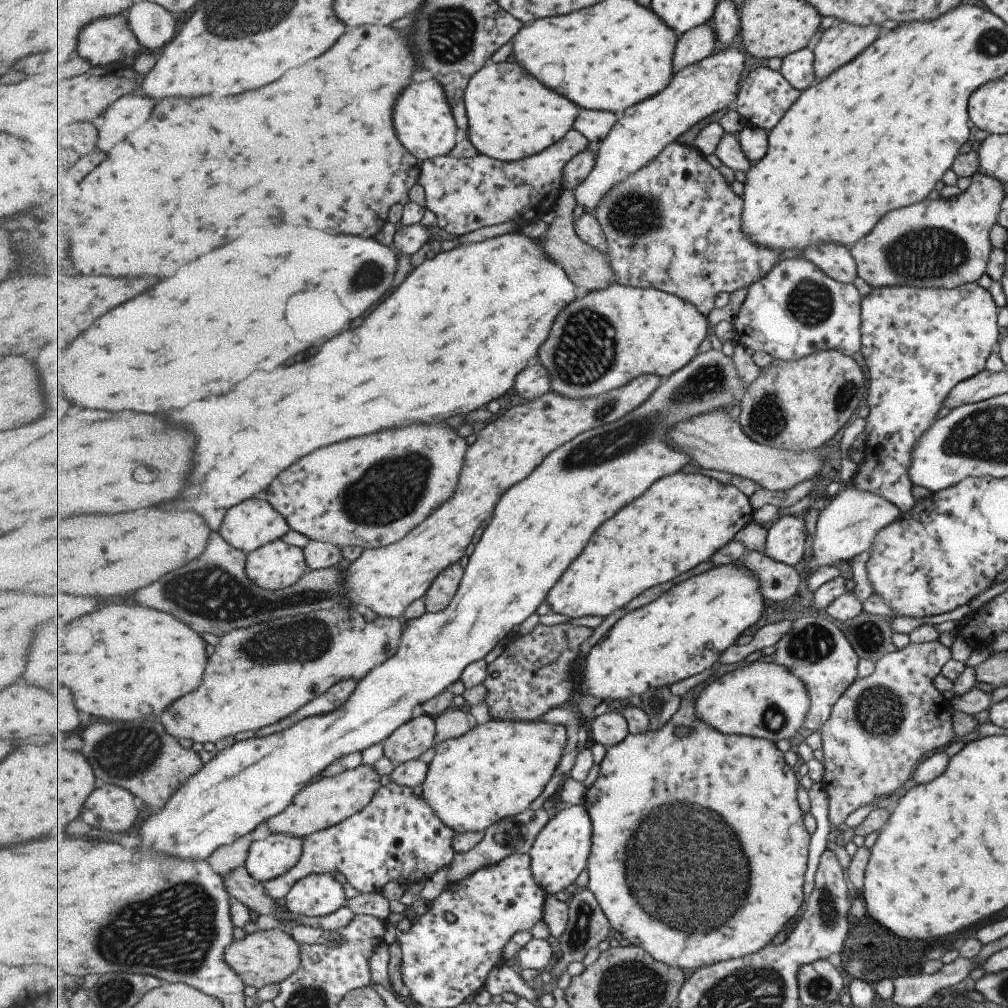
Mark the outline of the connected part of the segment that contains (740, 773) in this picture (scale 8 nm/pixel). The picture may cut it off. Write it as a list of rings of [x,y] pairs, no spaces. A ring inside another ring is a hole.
[[[686,692],[683,694],[682,704],[677,714],[661,730],[647,731],[643,734],[629,733],[623,742],[612,746],[599,764],[598,778],[587,788],[585,806],[590,811],[591,820],[594,822],[587,886],[597,897],[601,908],[611,921],[612,928],[626,938],[631,945],[643,948],[653,958],[669,966],[696,971],[699,968],[713,965],[713,962],[719,962],[719,960],[738,959],[759,952],[769,945],[781,930],[787,928],[787,924],[799,914],[803,900],[805,900],[804,886],[813,835],[807,832],[805,812],[798,799],[800,777],[798,773],[795,773],[795,769],[785,762],[783,752],[777,748],[775,742],[749,735],[723,734],[715,730],[713,726],[711,728],[705,726],[703,720],[695,712],[695,702],[697,698],[692,698],[691,693]],[[679,726],[688,726],[691,732],[687,736],[679,736],[675,732]]]

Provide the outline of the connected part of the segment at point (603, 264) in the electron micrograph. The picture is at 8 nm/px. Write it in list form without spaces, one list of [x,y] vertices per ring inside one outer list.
[[[564,189],[559,195],[557,204],[553,207],[555,222],[549,226],[542,237],[543,248],[549,254],[549,258],[553,256],[565,268],[575,285],[588,292],[599,292],[599,290],[605,290],[605,288],[609,288],[609,286],[616,283],[614,268],[606,253],[593,248],[593,246],[577,236],[575,226],[573,226],[575,206],[579,206],[575,191]]]

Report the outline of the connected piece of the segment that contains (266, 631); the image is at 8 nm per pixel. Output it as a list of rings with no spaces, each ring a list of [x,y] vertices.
[[[354,608],[320,610],[286,616],[223,634],[219,646],[211,649],[215,652],[213,656],[210,651],[201,688],[178,698],[158,720],[175,738],[187,738],[201,744],[214,743],[249,730],[255,733],[281,722],[347,678],[361,682],[377,666],[397,654],[405,625],[404,620],[399,618],[377,615],[374,620],[367,621],[362,615],[361,611]]]

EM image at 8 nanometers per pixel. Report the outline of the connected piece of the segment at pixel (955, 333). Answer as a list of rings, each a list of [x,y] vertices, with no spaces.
[[[976,282],[971,284],[962,284],[961,286],[956,286],[955,288],[951,289],[915,288],[915,286],[881,286],[881,288],[871,287],[869,293],[863,296],[863,360],[864,366],[867,369],[867,402],[865,404],[868,406],[869,411],[868,415],[865,417],[865,426],[862,432],[865,435],[865,440],[862,448],[863,460],[859,462],[859,464],[857,465],[857,470],[853,475],[853,478],[851,478],[849,484],[846,484],[845,486],[849,485],[851,488],[855,488],[855,490],[861,490],[861,492],[871,492],[871,494],[877,494],[879,498],[883,498],[883,500],[891,502],[893,506],[897,506],[900,512],[910,512],[911,507],[916,502],[916,500],[913,499],[913,496],[911,496],[912,483],[909,480],[909,476],[907,476],[907,468],[909,468],[909,462],[911,462],[911,448],[913,448],[913,446],[915,446],[915,442],[917,442],[917,440],[921,438],[921,434],[923,434],[923,432],[925,432],[925,430],[927,430],[927,428],[929,428],[931,424],[935,424],[935,421],[937,420],[935,416],[939,411],[939,408],[942,407],[943,400],[945,400],[945,396],[949,394],[949,390],[951,390],[951,388],[953,388],[955,384],[959,384],[959,382],[961,382],[962,380],[971,378],[972,376],[975,376],[975,374],[979,374],[979,372],[985,369],[985,361],[987,360],[987,357],[991,354],[993,346],[997,343],[997,338],[999,338],[999,330],[997,330],[997,324],[995,323],[995,317],[997,312],[998,308],[993,303],[991,295],[989,295],[989,291],[983,289],[982,287],[979,287]]]

